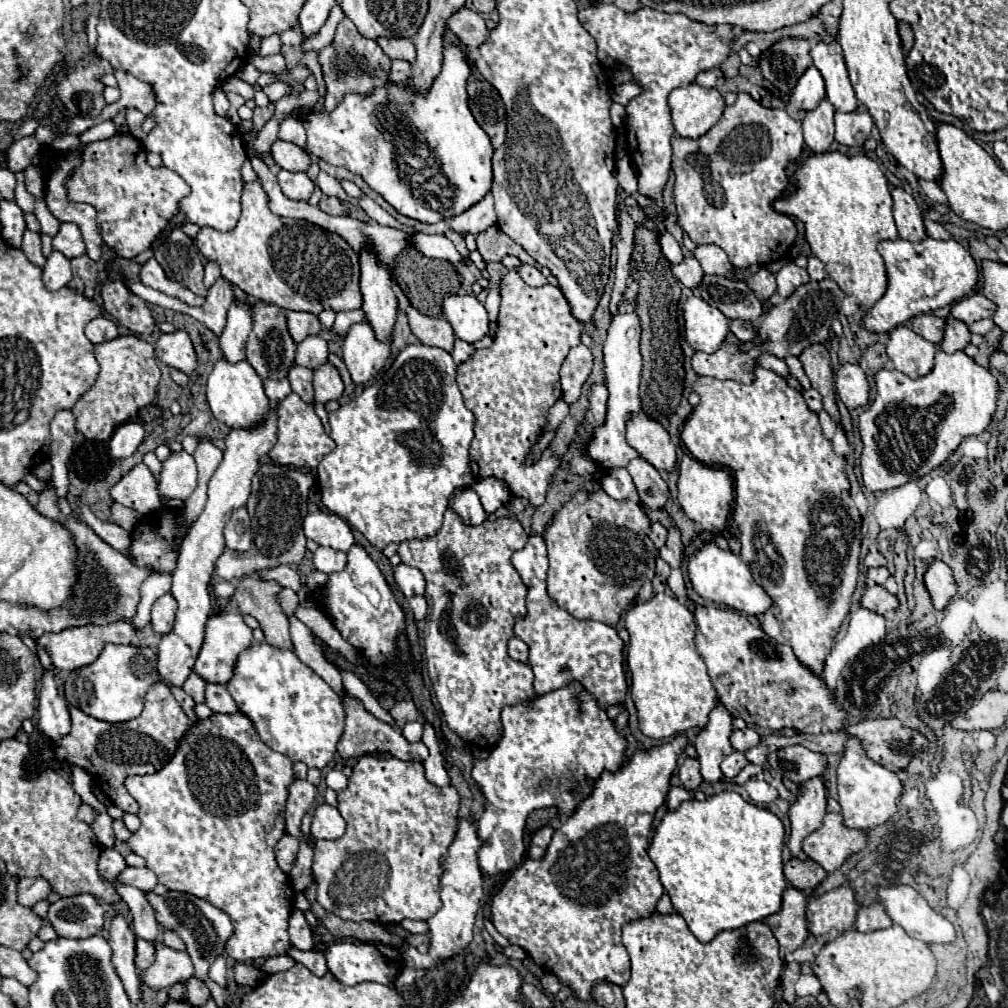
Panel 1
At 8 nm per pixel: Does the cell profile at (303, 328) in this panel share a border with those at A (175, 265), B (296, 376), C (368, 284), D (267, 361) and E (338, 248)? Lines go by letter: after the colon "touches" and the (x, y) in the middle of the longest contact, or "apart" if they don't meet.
A: apart
B: apart
C: apart
D: touches (287, 329)
E: touches (301, 311)

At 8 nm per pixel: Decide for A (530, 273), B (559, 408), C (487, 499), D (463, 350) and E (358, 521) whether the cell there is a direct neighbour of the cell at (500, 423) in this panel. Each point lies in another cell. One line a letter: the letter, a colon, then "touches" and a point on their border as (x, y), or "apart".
A: touches (527, 283)
B: touches (547, 414)
C: touches (487, 476)
D: touches (467, 358)
E: touches (473, 424)

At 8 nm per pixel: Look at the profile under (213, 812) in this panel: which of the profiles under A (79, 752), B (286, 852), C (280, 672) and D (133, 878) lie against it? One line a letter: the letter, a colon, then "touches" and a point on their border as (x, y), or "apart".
A: touches (150, 773)
B: touches (275, 856)
C: touches (261, 738)
D: touches (153, 873)

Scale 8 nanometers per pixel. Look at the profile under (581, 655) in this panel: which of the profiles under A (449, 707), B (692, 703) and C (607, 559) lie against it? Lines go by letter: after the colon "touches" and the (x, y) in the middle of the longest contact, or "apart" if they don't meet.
A: touches (521, 581)
B: touches (624, 656)
C: touches (555, 601)

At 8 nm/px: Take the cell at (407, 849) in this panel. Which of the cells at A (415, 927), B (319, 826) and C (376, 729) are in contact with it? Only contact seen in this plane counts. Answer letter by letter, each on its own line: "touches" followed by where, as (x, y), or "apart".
A: touches (412, 919)
B: touches (343, 832)
C: touches (391, 755)

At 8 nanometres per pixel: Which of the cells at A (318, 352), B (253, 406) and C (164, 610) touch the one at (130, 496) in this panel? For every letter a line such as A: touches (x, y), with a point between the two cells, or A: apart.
A: apart
B: apart
C: apart

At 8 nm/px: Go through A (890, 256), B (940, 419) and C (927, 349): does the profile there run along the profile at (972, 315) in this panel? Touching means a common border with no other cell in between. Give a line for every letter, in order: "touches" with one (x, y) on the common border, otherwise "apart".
A: touches (961, 298)
B: apart
C: apart

